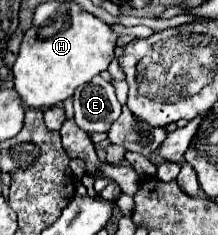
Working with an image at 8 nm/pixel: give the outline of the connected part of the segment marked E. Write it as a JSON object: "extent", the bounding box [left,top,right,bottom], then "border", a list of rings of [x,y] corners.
{"extent":[74,76,120,132],"border":[[[94,76],[88,84],[76,88],[74,120],[84,132],[108,132],[118,116],[120,102],[114,94],[114,86],[102,76]]]}

